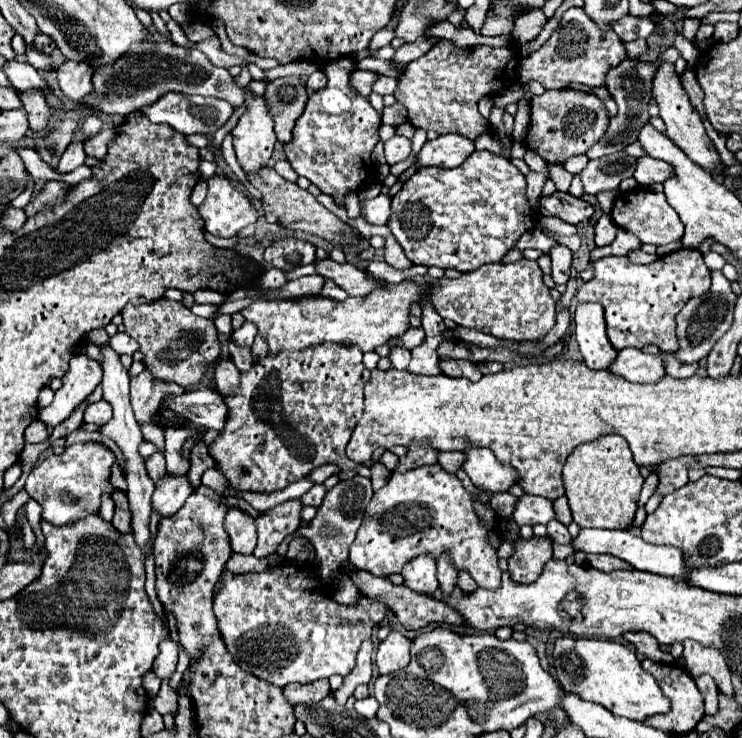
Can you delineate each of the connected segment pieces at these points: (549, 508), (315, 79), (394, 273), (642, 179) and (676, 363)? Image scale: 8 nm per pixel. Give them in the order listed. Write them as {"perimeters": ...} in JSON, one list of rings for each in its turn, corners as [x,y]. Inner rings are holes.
{"perimeters":[[[[521,496],[517,502],[517,508],[513,512],[513,518],[519,526],[523,524],[549,524],[555,518],[553,502],[543,496]]],[[[315,70],[311,76],[309,76],[309,80],[307,80],[307,86],[309,86],[309,90],[321,90],[323,86],[327,84],[327,78],[325,78],[325,74],[321,72],[321,70]]],[[[377,262],[377,276],[387,284],[399,284],[399,282],[409,280],[413,276],[423,276],[425,272],[427,272],[427,268],[423,268],[423,266],[411,266],[407,270],[395,270],[395,268],[387,266],[385,262]]],[[[643,156],[639,158],[637,162],[637,168],[635,168],[635,180],[641,184],[641,186],[653,186],[653,184],[663,184],[667,178],[673,176],[673,166],[663,162],[663,160],[657,160],[657,158],[651,158],[651,156]]],[[[669,354],[663,358],[663,366],[665,366],[665,372],[669,374],[669,376],[675,376],[675,378],[689,378],[689,376],[693,376],[695,374],[695,370],[697,370],[697,362],[691,362],[691,364],[687,364],[687,362],[681,362],[681,360],[677,360],[673,354]]]]}

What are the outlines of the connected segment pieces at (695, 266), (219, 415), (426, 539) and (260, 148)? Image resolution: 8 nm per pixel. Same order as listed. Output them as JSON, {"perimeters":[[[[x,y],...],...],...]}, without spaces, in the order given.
{"perimeters":[[[[677,250],[657,258],[653,264],[633,264],[625,256],[607,256],[595,262],[595,278],[577,292],[579,302],[599,302],[605,308],[607,338],[615,350],[627,346],[643,348],[655,344],[661,352],[677,352],[675,316],[693,296],[711,286],[711,272],[699,250]]],[[[209,388],[191,390],[181,396],[167,396],[165,402],[177,416],[183,416],[193,424],[201,424],[207,428],[221,430],[223,420],[227,418],[227,406],[223,404],[223,396]]],[[[439,464],[413,468],[405,474],[393,472],[389,482],[373,496],[369,508],[377,514],[363,518],[349,550],[349,560],[357,570],[385,578],[399,574],[409,560],[421,554],[427,554],[433,560],[441,554],[449,554],[451,564],[459,572],[469,572],[477,586],[489,590],[501,586],[497,550],[489,544],[489,528],[481,524],[473,496],[463,488],[455,474],[445,472]]],[[[245,90],[245,102],[249,104],[249,110],[239,118],[237,126],[231,130],[231,136],[239,166],[247,176],[257,176],[259,170],[267,166],[277,140],[271,114],[263,108],[263,98],[257,98]]]]}

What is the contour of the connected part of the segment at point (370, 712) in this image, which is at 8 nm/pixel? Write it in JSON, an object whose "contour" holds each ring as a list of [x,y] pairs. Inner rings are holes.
{"contour":[[[373,696],[363,698],[363,700],[355,700],[355,710],[363,718],[373,718],[377,712],[377,700]]]}

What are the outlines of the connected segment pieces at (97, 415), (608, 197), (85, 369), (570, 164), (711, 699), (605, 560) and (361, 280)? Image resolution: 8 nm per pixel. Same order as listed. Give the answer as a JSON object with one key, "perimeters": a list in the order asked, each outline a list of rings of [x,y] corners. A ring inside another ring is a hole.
{"perimeters":[[[[105,400],[95,402],[95,404],[91,404],[91,406],[85,410],[85,422],[87,422],[87,424],[103,426],[103,424],[107,424],[107,422],[111,420],[111,416],[113,416],[113,408],[111,408],[111,404],[107,404]]],[[[603,191],[596,195],[599,206],[604,214],[610,214],[614,201],[617,197],[617,193],[614,191]]],[[[85,354],[73,356],[67,376],[63,376],[61,390],[55,392],[55,400],[51,402],[51,406],[39,412],[39,420],[47,426],[57,426],[63,420],[67,420],[73,414],[73,410],[79,404],[83,404],[87,396],[97,388],[101,376],[103,370],[95,360],[87,358]]],[[[582,154],[568,159],[563,164],[563,167],[572,174],[578,174],[583,170],[583,168],[585,168],[588,162],[589,159]]],[[[697,676],[695,684],[705,698],[705,714],[713,716],[717,712],[717,684],[709,676]]],[[[587,554],[587,562],[597,570],[631,570],[625,560],[615,560],[615,556],[607,554]]],[[[331,258],[325,260],[315,260],[315,270],[333,280],[339,288],[343,288],[349,296],[367,296],[369,292],[373,292],[373,288],[377,288],[379,284],[373,282],[363,270],[355,268],[353,264],[337,264]]]]}

